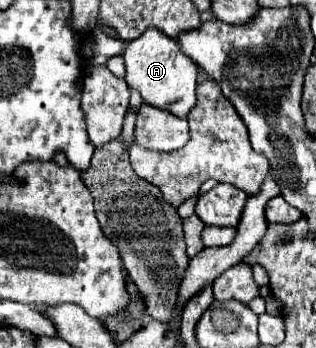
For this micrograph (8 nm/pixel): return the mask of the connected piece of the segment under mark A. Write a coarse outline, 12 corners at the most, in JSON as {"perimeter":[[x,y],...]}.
{"perimeter":[[150,28],[126,44],[126,82],[186,118],[198,66]]}

